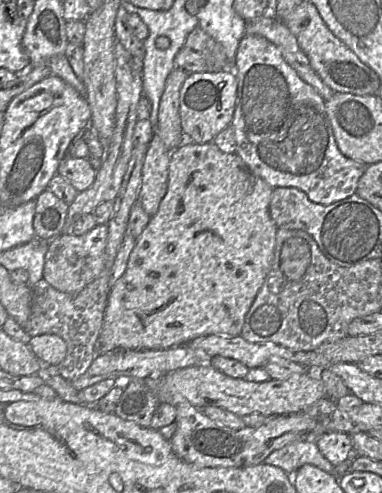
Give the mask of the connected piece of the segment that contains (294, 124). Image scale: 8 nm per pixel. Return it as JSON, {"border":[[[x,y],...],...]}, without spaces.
{"border":[[[245,35],[239,43],[235,57],[235,70],[238,82],[236,107],[231,122],[231,127],[235,133],[237,143],[236,154],[263,180],[272,188],[294,187],[303,191],[308,198],[318,204],[330,205],[337,201],[346,199],[357,191],[358,181],[365,173],[366,165],[363,162],[356,161],[344,156],[338,149],[333,128],[328,117],[325,103],[322,96],[309,84],[304,82],[296,71],[284,60],[279,49],[270,41],[261,36]]]}

